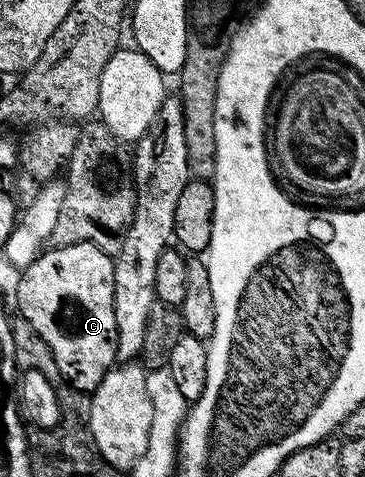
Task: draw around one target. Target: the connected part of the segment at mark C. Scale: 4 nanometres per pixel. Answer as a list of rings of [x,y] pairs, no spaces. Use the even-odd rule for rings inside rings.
[[[59,244],[45,249],[31,264],[21,269],[18,280],[18,309],[17,311],[28,322],[32,322],[32,327],[36,329],[36,334],[44,338],[48,350],[52,350],[52,358],[56,358],[58,376],[65,383],[69,384],[75,392],[92,394],[100,386],[100,382],[115,367],[118,355],[116,354],[116,310],[114,309],[114,262],[115,257],[109,256],[104,250],[100,250],[94,244]]]

